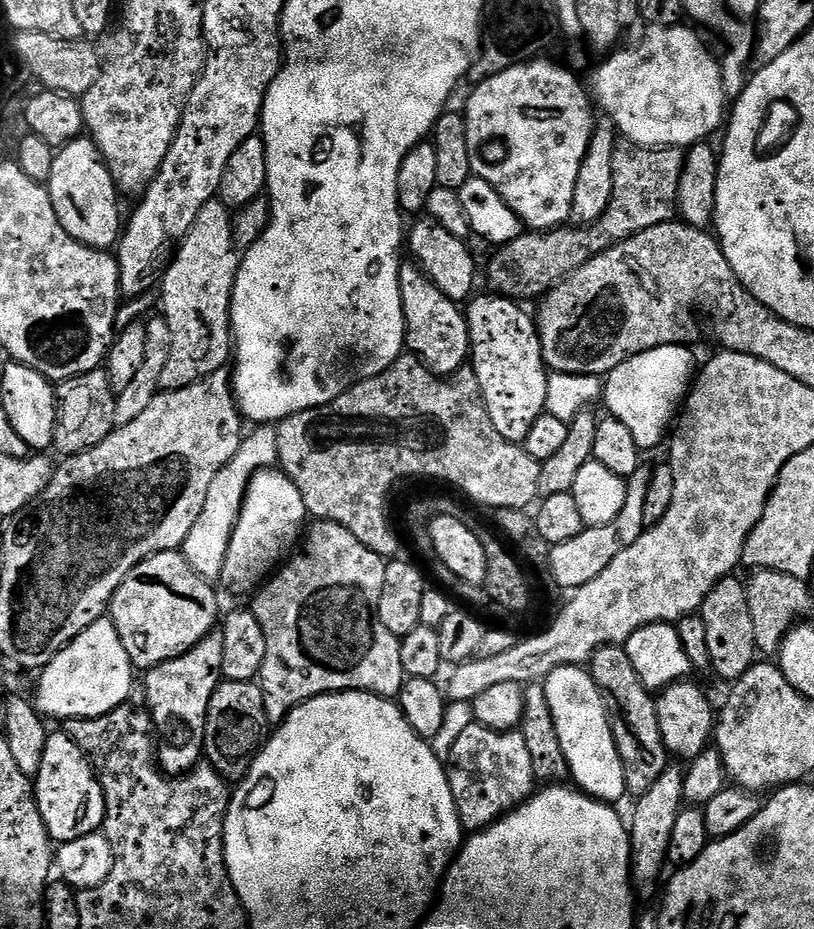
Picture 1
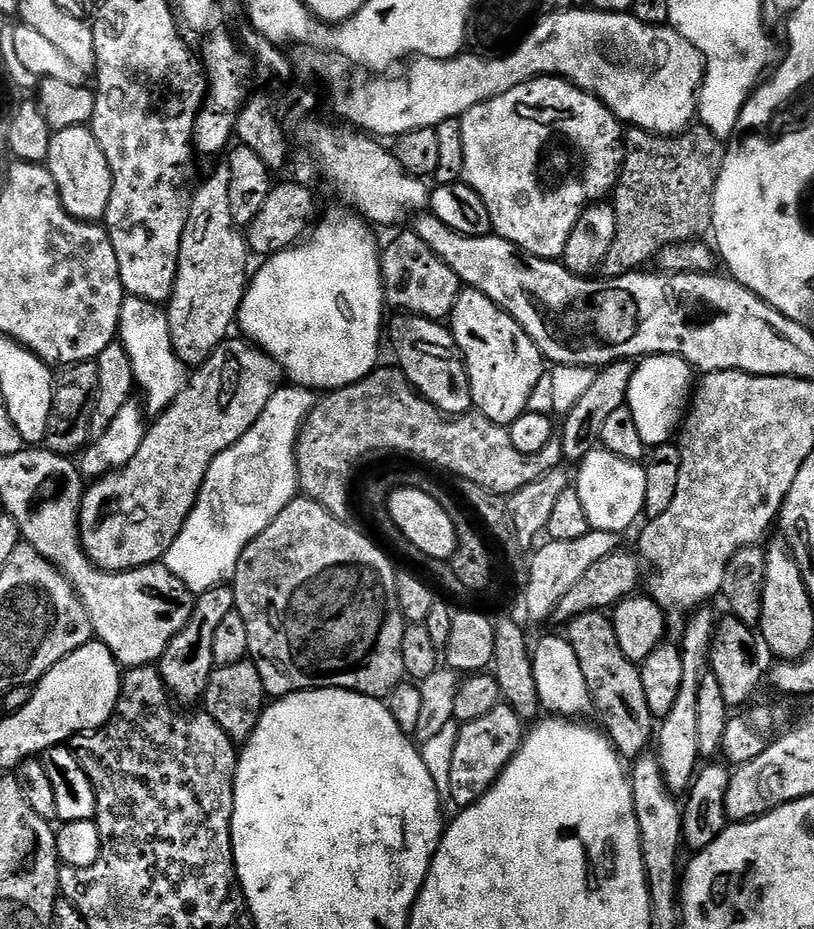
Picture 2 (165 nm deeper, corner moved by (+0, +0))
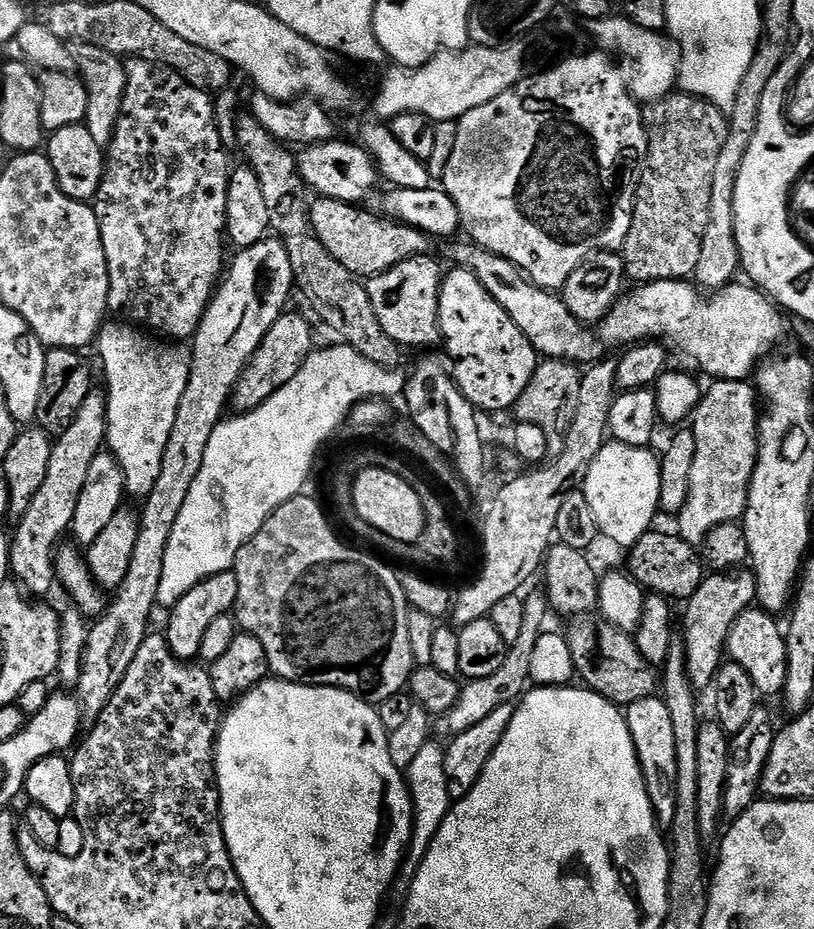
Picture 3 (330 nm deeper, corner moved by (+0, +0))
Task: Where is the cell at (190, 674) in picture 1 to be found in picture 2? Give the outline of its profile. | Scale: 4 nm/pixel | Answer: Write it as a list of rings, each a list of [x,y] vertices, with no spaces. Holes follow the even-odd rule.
[[[221,586],[219,588],[211,588],[205,592],[199,593],[195,597],[192,605],[192,616],[186,622],[186,626],[174,639],[170,642],[170,646],[164,651],[164,655],[158,661],[160,676],[164,680],[165,686],[168,687],[171,699],[177,705],[188,706],[184,704],[201,703],[206,686],[210,682],[210,674],[216,667],[214,662],[214,629],[222,623],[222,618],[226,618],[226,614],[230,614],[236,606],[236,599],[232,593],[231,587]]]

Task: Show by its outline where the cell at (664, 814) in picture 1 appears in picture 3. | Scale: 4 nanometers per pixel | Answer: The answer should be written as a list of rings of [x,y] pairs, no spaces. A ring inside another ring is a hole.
[[[716,570],[705,575],[702,586],[686,601],[684,637],[686,668],[693,688],[711,689],[716,683],[720,665],[725,663],[732,627],[738,618],[757,603],[756,573],[752,570]]]

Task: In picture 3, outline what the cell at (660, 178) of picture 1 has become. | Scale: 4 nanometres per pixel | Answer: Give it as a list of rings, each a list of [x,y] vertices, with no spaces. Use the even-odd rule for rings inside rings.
[[[669,94],[643,109],[644,126],[648,130],[648,157],[640,171],[636,187],[636,209],[632,215],[630,234],[622,249],[624,274],[637,285],[656,280],[688,280],[695,277],[698,258],[702,254],[702,238],[710,222],[710,186],[714,182],[714,165],[718,153],[726,146],[728,117],[701,96]]]

